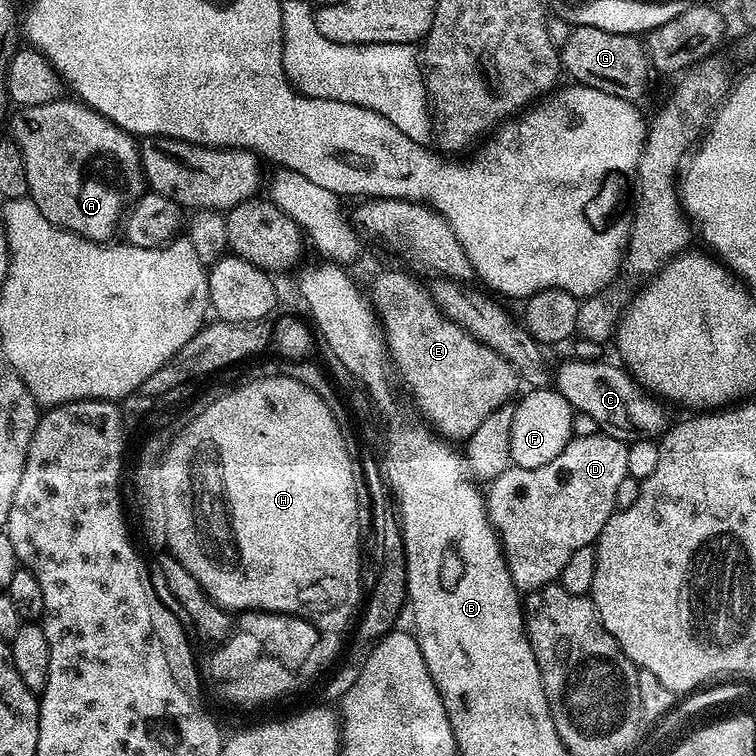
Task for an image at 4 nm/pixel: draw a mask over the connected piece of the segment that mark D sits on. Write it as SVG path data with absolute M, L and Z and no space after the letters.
M603 434L578 436L564 447L554 462L546 462L546 466L537 468L510 467L487 485L488 521L500 539L510 578L521 593L537 592L547 584L557 583L566 561L578 550L595 545L602 534L602 526L606 526L613 512L617 511L618 485L629 475L626 470L627 449L625 441Z

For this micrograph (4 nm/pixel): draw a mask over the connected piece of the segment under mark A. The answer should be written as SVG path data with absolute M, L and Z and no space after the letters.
M61 98L38 106L21 107L17 111L20 113L11 117L10 136L20 148L20 157L26 166L30 202L42 214L42 218L51 222L53 228L64 228L73 236L81 236L86 242L108 242L115 237L112 236L115 232L117 235L126 209L146 191L144 169L140 167L140 149L137 141L114 122L87 104L72 100Z

